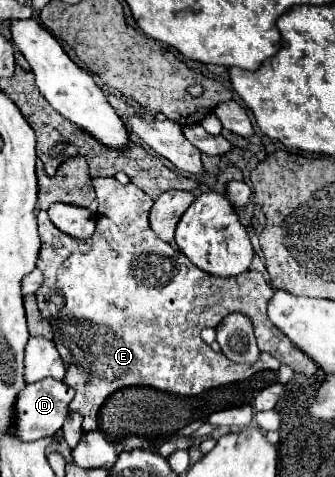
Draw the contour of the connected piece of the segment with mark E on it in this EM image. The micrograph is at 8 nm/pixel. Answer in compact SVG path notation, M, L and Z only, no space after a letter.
M92 179L98 201L96 231L90 239L74 239L58 231L48 213L38 213L38 233L42 241L40 259L36 267L44 273L44 281L36 291L38 307L52 323L54 345L64 359L64 381L76 389L76 397L70 403L70 411L78 411L84 417L82 429L98 429L98 409L106 397L122 387L148 385L176 395L200 395L208 389L230 385L228 361L214 361L214 355L206 355L206 343L200 339L204 327L216 327L230 313L246 313L254 321L256 341L262 353L270 353L282 365L288 365L294 373L314 375L316 363L304 355L294 343L280 333L278 327L266 315L266 303L274 295L274 289L266 283L258 271L246 271L236 277L214 277L200 271L192 261L164 243L150 229L148 213L152 199L136 185L122 185L116 179Z

